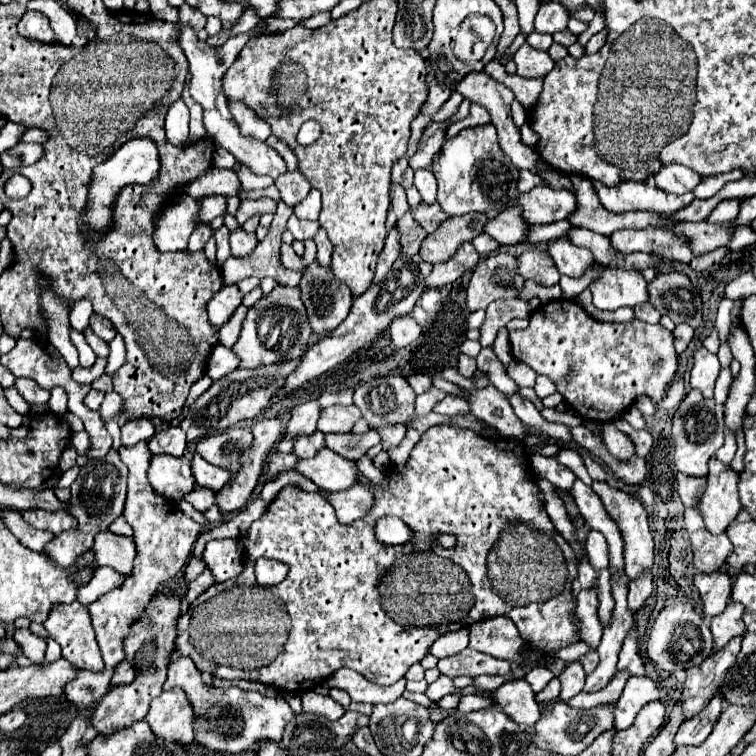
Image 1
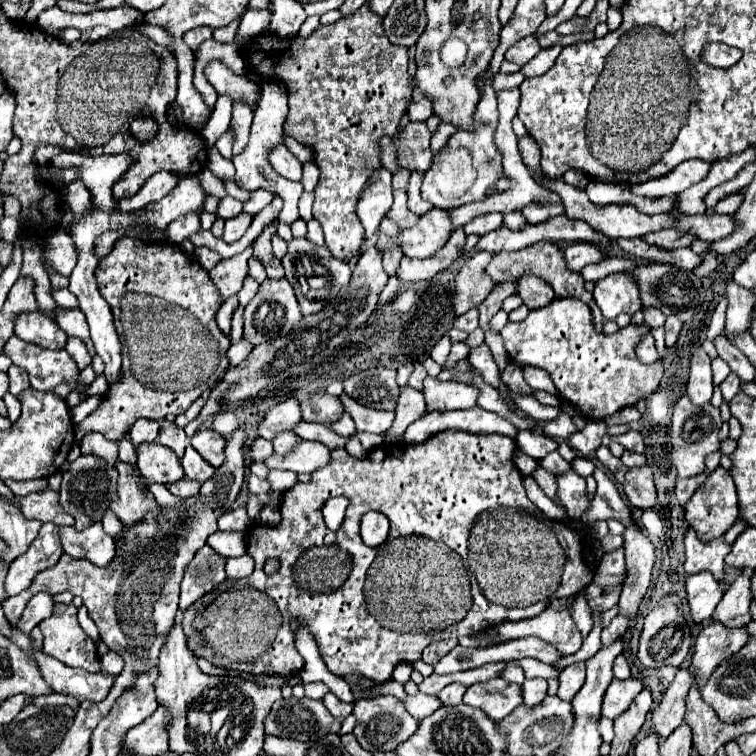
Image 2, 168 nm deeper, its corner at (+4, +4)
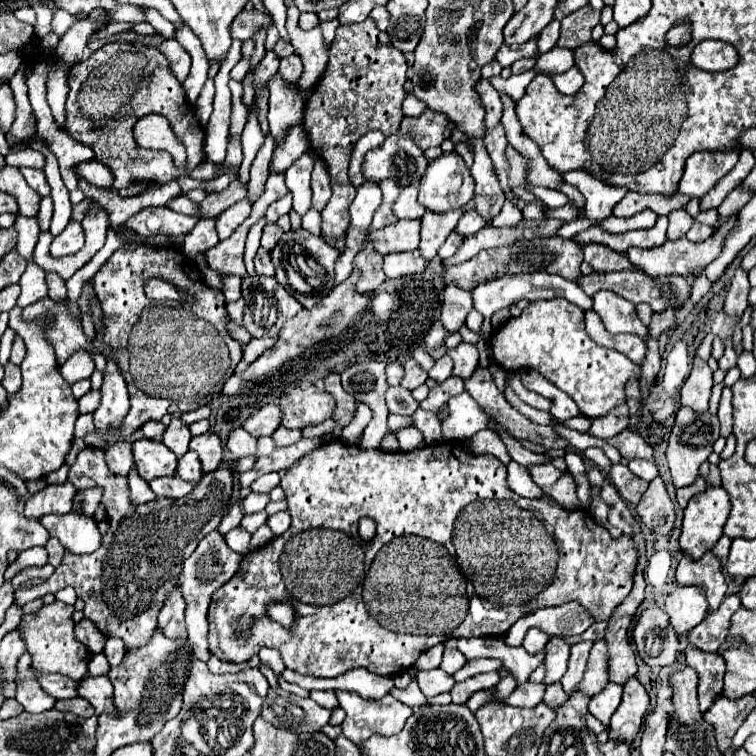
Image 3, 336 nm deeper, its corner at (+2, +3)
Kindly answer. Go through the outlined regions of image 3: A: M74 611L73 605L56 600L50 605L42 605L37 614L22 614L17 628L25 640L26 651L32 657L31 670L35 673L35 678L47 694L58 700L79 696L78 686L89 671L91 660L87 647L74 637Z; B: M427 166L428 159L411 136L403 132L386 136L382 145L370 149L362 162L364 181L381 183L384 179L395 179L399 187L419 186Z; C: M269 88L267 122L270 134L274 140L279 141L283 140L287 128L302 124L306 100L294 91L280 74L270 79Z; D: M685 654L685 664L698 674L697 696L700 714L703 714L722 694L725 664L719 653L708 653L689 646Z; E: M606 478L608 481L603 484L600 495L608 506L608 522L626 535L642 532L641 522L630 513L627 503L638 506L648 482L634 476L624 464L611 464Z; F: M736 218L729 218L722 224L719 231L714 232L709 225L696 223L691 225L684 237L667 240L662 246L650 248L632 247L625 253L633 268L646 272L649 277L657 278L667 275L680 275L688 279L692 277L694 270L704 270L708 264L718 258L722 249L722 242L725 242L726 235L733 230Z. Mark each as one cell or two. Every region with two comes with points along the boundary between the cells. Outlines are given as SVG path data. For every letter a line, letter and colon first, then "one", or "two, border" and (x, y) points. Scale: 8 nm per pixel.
A: two, border (35, 674), (57, 672), (69, 678), (80, 680)
B: one
C: one
D: one
E: two, border (608, 480), (617, 491), (627, 502)
F: two, border (715, 233), (699, 242), (691, 242), (685, 235)

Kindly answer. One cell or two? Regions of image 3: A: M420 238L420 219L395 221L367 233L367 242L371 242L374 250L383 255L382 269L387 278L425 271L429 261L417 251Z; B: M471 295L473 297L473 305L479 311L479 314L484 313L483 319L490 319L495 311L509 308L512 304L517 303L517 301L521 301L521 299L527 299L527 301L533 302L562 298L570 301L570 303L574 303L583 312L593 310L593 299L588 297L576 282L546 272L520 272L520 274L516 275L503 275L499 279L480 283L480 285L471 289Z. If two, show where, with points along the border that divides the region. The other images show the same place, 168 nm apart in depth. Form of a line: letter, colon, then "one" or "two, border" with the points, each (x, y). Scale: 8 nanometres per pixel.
A: two, border (416, 250), (390, 252), (383, 255)
B: one

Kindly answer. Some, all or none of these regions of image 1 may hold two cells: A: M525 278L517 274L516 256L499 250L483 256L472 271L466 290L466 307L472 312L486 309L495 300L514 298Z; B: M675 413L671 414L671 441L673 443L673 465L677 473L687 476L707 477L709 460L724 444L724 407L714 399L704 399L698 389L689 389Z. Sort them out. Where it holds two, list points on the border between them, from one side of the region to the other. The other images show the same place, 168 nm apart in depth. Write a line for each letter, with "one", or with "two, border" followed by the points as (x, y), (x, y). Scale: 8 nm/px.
A: one
B: one

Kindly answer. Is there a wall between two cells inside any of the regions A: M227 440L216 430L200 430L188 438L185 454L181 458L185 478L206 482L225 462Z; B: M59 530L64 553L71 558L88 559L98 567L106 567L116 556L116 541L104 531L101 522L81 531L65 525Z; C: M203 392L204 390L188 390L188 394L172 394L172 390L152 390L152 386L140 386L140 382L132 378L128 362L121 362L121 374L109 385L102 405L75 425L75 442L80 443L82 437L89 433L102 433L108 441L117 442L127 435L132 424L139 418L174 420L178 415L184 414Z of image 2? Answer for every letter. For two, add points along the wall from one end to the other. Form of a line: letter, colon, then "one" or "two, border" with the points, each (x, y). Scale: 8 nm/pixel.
A: two, border (188, 444), (205, 461), (208, 461), (216, 468)
B: one
C: one

